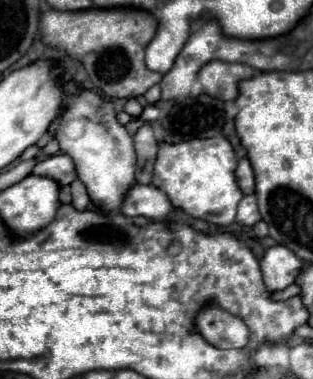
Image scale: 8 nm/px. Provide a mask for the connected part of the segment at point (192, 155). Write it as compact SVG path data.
M225 136L205 140L185 140L177 144L161 142L159 154L153 166L151 184L163 190L175 208L181 208L193 218L207 220L217 226L229 226L235 222L237 204L243 198L235 180L237 158L231 142Z

